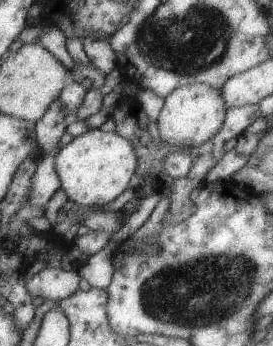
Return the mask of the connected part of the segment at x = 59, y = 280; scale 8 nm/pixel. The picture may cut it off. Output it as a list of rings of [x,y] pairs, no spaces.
[[[43,269],[30,277],[26,283],[26,291],[33,298],[62,301],[78,291],[80,281],[82,278],[77,271]]]

